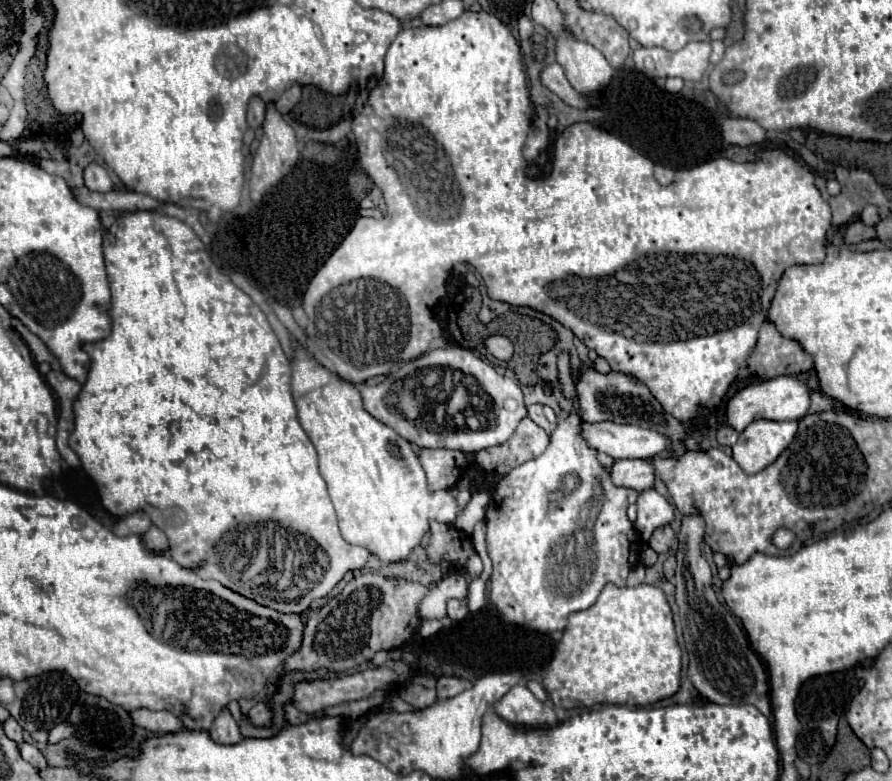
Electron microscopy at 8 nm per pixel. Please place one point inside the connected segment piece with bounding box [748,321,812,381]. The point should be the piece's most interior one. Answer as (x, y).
(773, 356)

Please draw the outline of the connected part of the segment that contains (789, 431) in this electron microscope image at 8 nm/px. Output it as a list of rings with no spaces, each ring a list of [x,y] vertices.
[[[758,419],[750,423],[740,433],[738,443],[732,447],[734,461],[748,475],[766,469],[792,443],[796,429],[798,429],[796,421],[778,423],[778,421]]]

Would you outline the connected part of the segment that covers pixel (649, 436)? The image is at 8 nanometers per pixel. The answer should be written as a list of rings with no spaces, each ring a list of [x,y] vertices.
[[[582,421],[582,437],[592,449],[604,451],[614,459],[648,459],[668,449],[666,439],[656,431],[638,427],[638,425],[618,425],[614,421],[600,421],[600,423]]]

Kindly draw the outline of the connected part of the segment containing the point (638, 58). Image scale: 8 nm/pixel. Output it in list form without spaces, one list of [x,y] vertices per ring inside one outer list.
[[[688,43],[684,49],[670,53],[662,47],[640,47],[634,51],[634,63],[648,77],[680,77],[684,81],[702,81],[710,67],[710,43]]]

